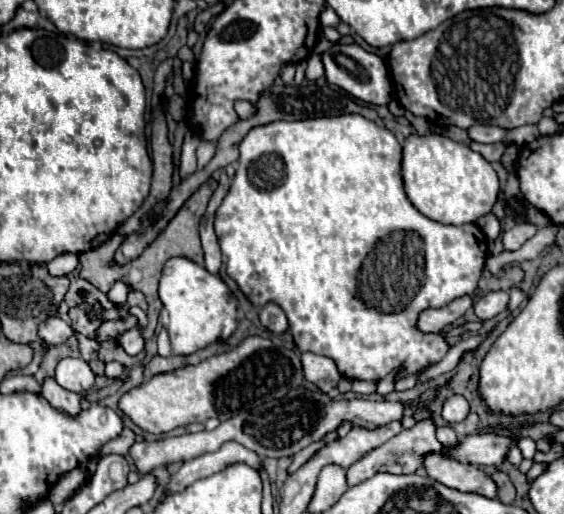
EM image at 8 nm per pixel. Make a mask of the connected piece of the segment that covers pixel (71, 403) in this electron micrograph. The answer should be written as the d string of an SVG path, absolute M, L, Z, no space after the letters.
M47 378L43 382L43 390L41 390L41 396L43 396L52 407L57 410L63 410L63 414L75 418L75 414L79 414L81 406L81 396L75 394L75 392L69 392L65 388L61 388L53 378Z

